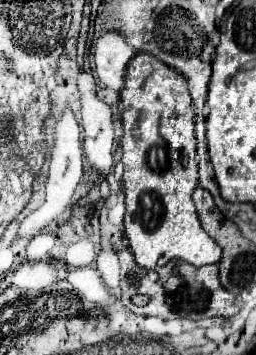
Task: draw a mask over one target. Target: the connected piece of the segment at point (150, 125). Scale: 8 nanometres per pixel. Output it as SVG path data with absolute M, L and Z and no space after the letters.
M137 53L125 73L125 87L121 91L121 121L123 121L123 183L125 183L125 237L129 239L129 249L135 255L135 261L141 267L161 269L171 259L183 259L195 267L217 263L221 259L221 247L203 231L195 205L193 191L199 185L197 181L197 163L195 163L195 131L193 131L193 109L191 95L187 89L185 77L173 67L155 59L149 53Z

